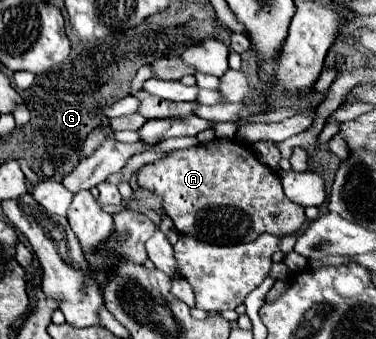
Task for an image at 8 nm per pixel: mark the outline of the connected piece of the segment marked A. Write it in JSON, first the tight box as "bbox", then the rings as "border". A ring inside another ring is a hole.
{"bbox":[138,139,306,245],"border":[[[214,139],[210,143],[192,147],[192,149],[172,151],[168,157],[140,167],[138,183],[158,193],[164,199],[164,211],[170,215],[170,219],[174,221],[174,227],[178,227],[180,233],[192,235],[204,243],[214,243],[214,245],[248,243],[262,233],[284,237],[300,231],[300,227],[306,221],[304,207],[298,203],[292,203],[284,195],[280,177],[274,175],[274,171],[270,171],[264,163],[258,161],[258,155],[252,145],[240,143],[240,141]]]}

